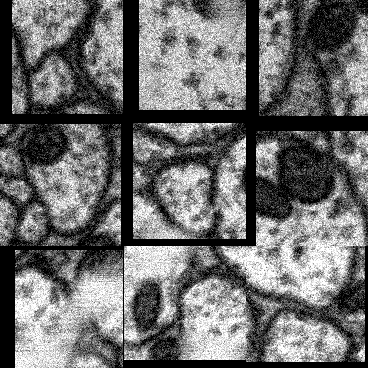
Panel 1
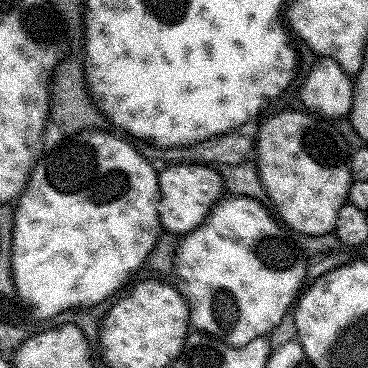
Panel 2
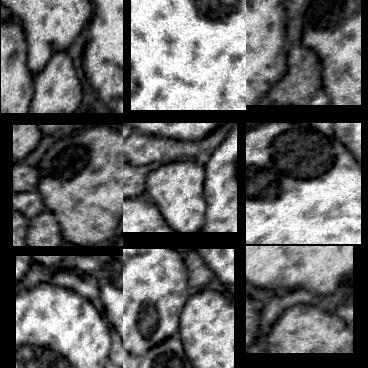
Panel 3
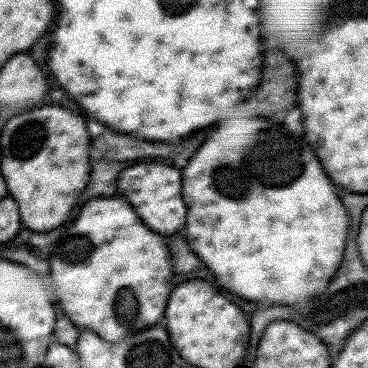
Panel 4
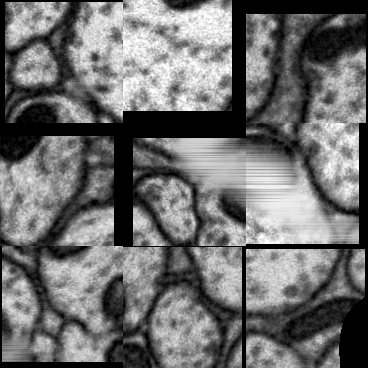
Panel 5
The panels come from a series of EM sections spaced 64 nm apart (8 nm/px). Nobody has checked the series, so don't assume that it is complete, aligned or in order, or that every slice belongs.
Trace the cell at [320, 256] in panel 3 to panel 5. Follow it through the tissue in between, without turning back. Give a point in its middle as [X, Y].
[248, 223]

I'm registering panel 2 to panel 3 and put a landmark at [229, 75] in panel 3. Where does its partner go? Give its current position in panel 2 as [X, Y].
[154, 81]

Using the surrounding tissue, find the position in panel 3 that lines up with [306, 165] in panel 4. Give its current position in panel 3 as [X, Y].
[338, 158]

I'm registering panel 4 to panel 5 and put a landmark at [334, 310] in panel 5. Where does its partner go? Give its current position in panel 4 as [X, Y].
[351, 294]

